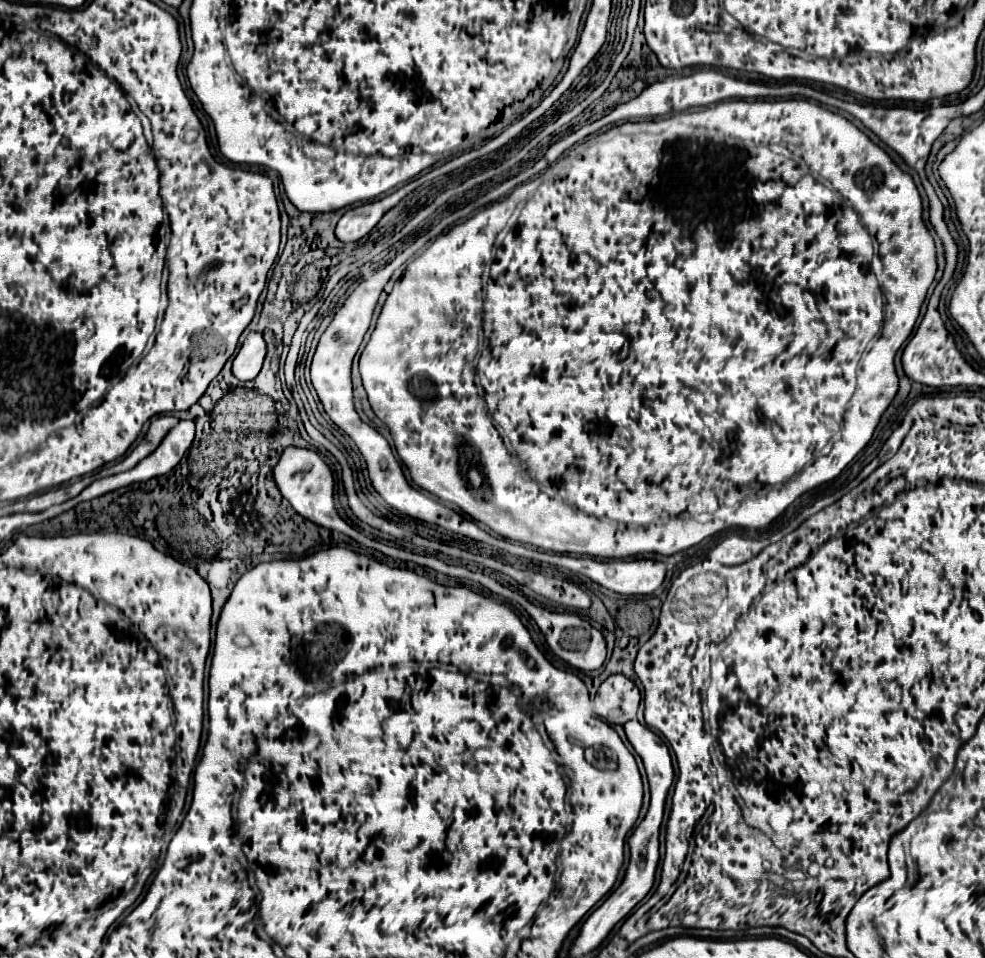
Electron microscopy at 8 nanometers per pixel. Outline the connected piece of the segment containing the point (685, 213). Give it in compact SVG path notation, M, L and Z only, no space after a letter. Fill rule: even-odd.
M733 99L733 101L721 101L715 105L697 109L697 111L689 111L689 113L681 111L681 113L675 113L665 119L627 121L627 123L615 125L603 133L591 135L585 141L581 141L577 147L567 151L567 155L563 155L557 163L549 165L535 178L519 185L511 195L503 197L501 201L495 201L493 205L471 215L467 221L453 225L445 235L437 237L419 257L415 257L411 263L407 263L403 275L395 281L395 287L387 295L387 301L381 309L379 319L377 319L375 331L371 333L371 339L361 353L359 373L363 379L363 387L367 387L369 403L373 407L375 415L383 423L387 423L391 437L393 437L393 443L395 443L395 449L397 449L397 455L407 465L411 479L421 489L437 495L439 499L443 499L447 503L455 503L467 515L481 521L491 531L499 533L501 537L507 537L507 539L519 541L519 543L527 543L527 545L535 545L535 547L539 547L543 551L551 551L551 553L575 553L575 555L591 555L591 557L603 557L603 559L623 559L623 557L635 557L641 553L673 555L673 553L685 551L691 545L701 543L705 537L711 537L715 533L722 532L723 529L740 527L759 531L761 527L769 525L775 517L779 517L799 495L803 495L805 491L809 491L825 481L835 479L855 459L855 455L871 441L875 427L881 419L881 413L885 413L885 409L891 405L891 401L895 399L895 395L899 391L899 377L897 377L895 363L893 363L895 353L911 335L915 319L919 317L919 309L925 301L927 289L935 279L935 273L937 273L935 239L929 233L927 223L923 221L923 201L921 201L921 195L917 191L913 177L909 173L901 171L899 165L887 155L887 151L881 145L873 143L849 119L845 119L843 115L833 113L833 111L829 111L809 99L781 99L781 101ZM521 201L525 201L525 205L521 209L521 219L517 217L517 225L507 233L503 245L497 249L495 261L491 263L491 249L495 245L495 239L501 233L501 229L507 225L509 217L513 215L513 211L519 207ZM489 263L491 263L489 289L487 289L487 297L483 301L481 275L483 275L485 265L489 265ZM481 329L485 331L485 349L483 349L479 363L477 363L477 369L475 369L475 355L477 355L477 347L479 347L477 333Z

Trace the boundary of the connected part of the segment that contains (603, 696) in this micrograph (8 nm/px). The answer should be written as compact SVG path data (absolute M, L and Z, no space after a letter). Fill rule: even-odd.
M609 675L593 699L593 711L607 723L623 725L635 719L639 701L639 689L631 679L625 675Z

